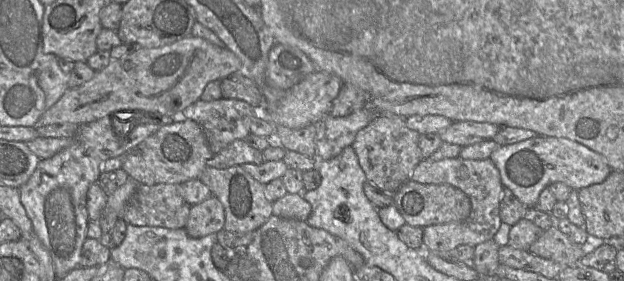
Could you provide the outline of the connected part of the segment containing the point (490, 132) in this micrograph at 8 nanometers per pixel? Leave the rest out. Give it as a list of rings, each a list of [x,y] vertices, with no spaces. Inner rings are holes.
[[[454,121],[438,134],[443,142],[466,146],[493,139],[499,129],[498,125],[489,122]]]

